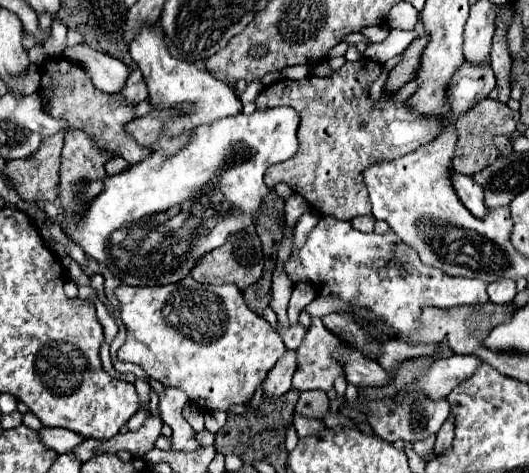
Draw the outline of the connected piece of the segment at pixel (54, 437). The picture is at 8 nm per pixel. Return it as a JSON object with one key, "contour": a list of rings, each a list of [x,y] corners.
{"contour":[[[44,427],[40,431],[40,439],[50,449],[54,449],[56,453],[70,453],[78,443],[84,441],[84,437],[74,433],[74,431],[68,431],[68,429],[48,429],[48,427]]]}

